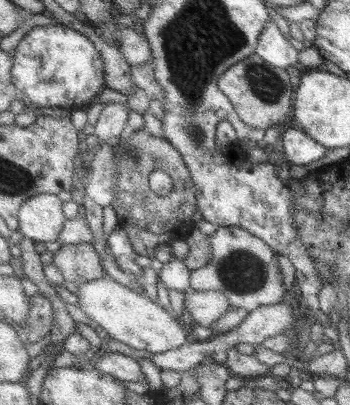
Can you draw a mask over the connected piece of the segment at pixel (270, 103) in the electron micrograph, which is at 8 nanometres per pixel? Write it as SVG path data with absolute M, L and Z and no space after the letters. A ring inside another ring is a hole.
M255 53L241 62L230 66L225 74L221 76L220 91L225 92L228 100L232 101L233 108L236 111L237 118L244 124L253 129L269 129L276 125L284 125L288 122L289 110L291 110L291 85L289 77L285 70L273 68L265 61L261 60Z

